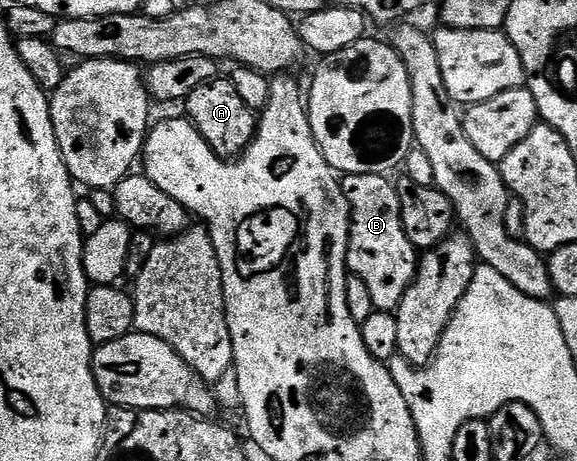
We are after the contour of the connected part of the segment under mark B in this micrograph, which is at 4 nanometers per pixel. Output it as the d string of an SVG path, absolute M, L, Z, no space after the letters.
M353 174L352 176L344 175L341 183L345 198L351 207L351 237L347 243L347 271L350 275L361 278L365 286L369 286L369 294L373 298L375 311L394 314L401 306L401 298L405 298L405 290L409 290L416 272L419 271L421 256L405 234L405 226L401 218L399 189L389 181L387 176L377 174Z

